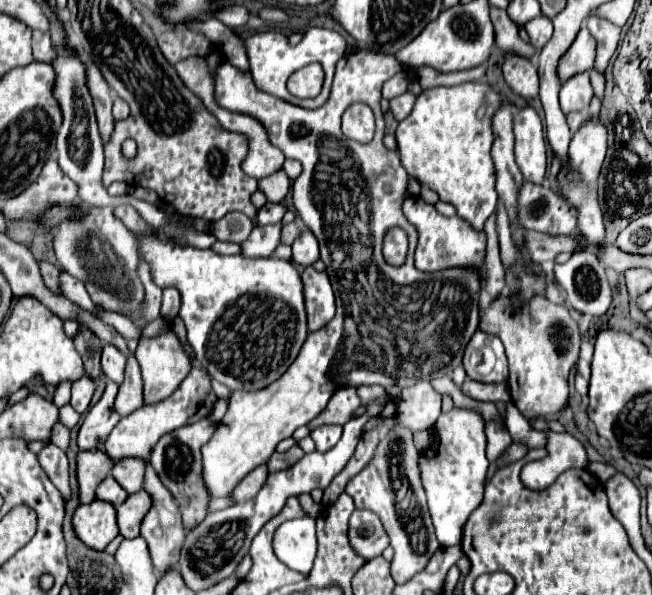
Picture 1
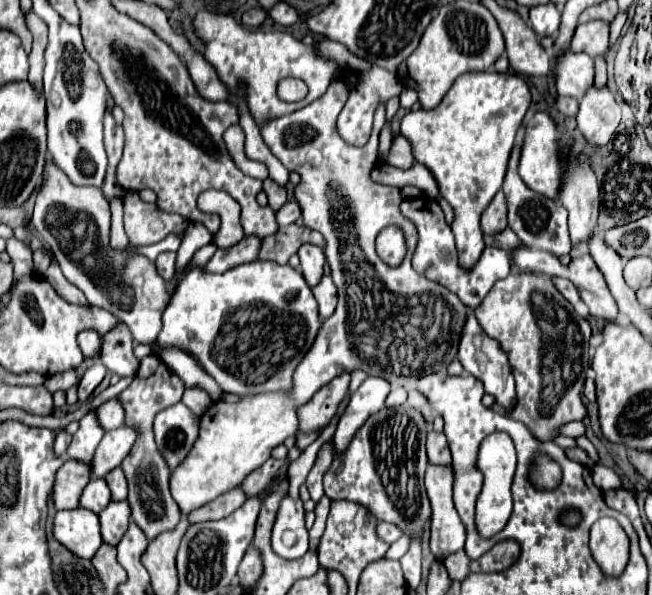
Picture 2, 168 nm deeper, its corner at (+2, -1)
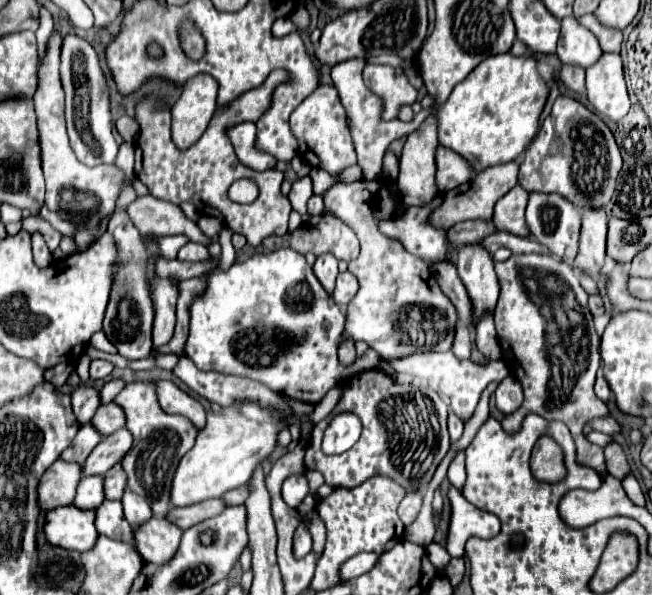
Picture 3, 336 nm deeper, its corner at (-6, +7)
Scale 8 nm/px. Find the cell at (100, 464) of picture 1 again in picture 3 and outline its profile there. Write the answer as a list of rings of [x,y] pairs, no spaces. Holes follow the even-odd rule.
[[[56,460],[40,478],[38,502],[42,510],[52,510],[74,502],[78,482],[82,480],[82,466],[66,460]]]

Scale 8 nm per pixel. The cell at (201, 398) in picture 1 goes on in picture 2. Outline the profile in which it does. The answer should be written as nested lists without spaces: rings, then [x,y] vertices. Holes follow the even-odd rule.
[[[122,426],[118,430],[110,430],[104,434],[102,442],[96,448],[94,460],[90,462],[92,468],[92,476],[102,478],[106,476],[110,470],[118,468],[120,462],[126,458],[126,454],[130,452],[132,444],[136,440],[136,432],[128,426]]]

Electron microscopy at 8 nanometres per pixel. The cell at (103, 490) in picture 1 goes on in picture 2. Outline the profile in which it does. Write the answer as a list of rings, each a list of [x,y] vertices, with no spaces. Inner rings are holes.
[[[92,478],[80,496],[80,506],[98,514],[100,510],[106,508],[108,502],[110,502],[110,490],[108,490],[106,480],[104,478]]]

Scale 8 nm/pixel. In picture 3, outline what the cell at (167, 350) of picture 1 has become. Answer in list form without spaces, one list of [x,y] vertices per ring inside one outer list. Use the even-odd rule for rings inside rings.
[[[154,380],[130,382],[114,398],[114,402],[124,408],[126,428],[134,436],[134,446],[122,460],[124,472],[128,474],[128,488],[134,494],[146,496],[150,508],[152,508],[152,514],[156,518],[166,518],[168,512],[172,510],[170,488],[172,488],[174,472],[176,472],[182,456],[194,446],[198,430],[186,418],[170,416],[170,414],[162,412],[154,388],[156,388]]]

